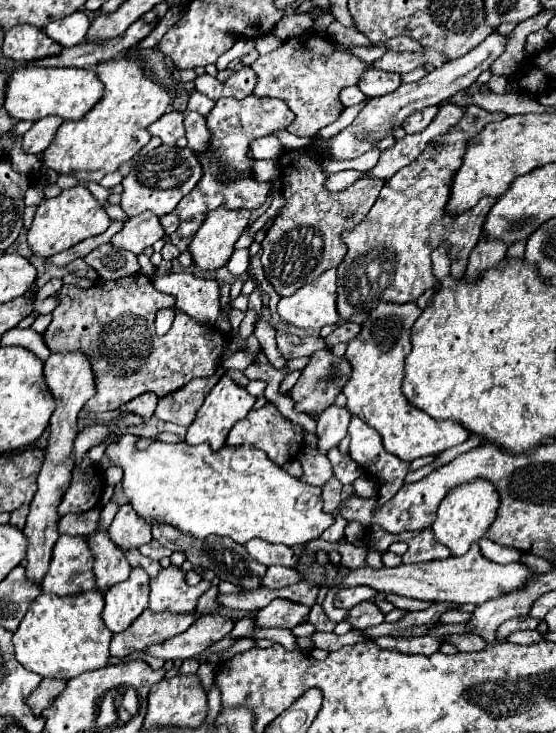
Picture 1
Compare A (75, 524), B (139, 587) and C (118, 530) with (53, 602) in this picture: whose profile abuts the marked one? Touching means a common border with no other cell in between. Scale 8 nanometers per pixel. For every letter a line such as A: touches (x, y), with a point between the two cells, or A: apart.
A: apart
B: touches (102, 616)
C: apart

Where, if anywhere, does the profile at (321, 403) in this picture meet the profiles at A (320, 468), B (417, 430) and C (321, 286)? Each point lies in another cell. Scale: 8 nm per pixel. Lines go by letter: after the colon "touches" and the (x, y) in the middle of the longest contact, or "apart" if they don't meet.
A: apart
B: touches (350, 374)
C: apart

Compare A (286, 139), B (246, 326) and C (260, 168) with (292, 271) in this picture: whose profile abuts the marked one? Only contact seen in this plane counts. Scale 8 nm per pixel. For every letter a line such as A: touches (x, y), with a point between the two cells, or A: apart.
A: touches (298, 149)
B: apart
C: touches (278, 167)

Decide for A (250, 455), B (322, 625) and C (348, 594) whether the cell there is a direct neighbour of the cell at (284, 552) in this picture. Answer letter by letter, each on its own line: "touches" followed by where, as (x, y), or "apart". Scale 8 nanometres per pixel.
A: touches (268, 541)
B: apart
C: apart

